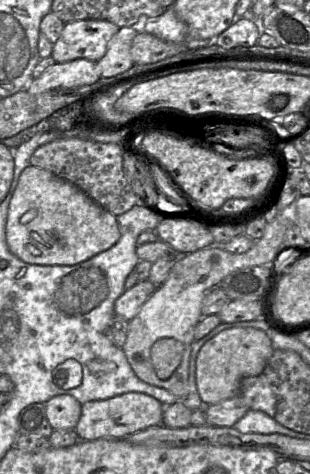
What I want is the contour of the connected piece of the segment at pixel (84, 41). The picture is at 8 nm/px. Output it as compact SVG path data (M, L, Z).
M80 20L65 23L59 39L53 44L55 63L76 59L98 62L120 27L104 20Z

